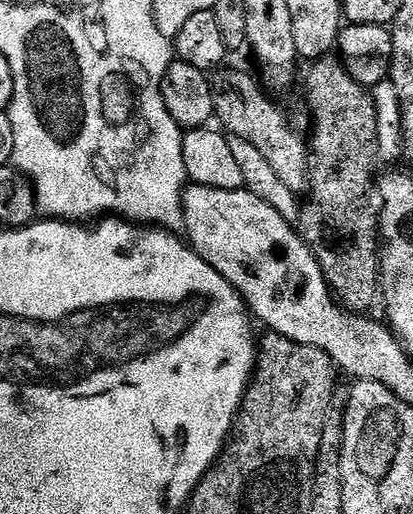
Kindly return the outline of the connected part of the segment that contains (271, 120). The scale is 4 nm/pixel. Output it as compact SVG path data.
M230 71L214 83L220 96L220 110L217 120L223 130L230 135L238 136L255 145L264 156L264 161L275 170L280 181L297 195L309 190L310 158L309 148L292 131L283 111L260 89L257 81L248 73Z

